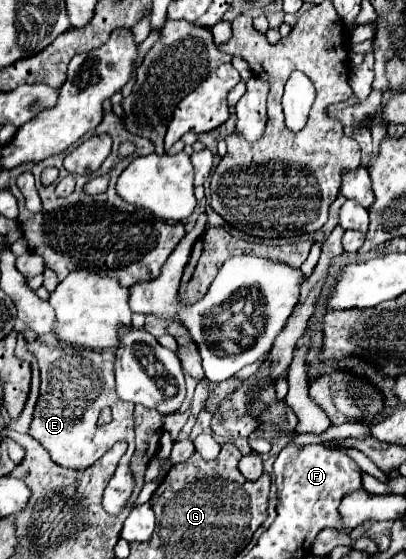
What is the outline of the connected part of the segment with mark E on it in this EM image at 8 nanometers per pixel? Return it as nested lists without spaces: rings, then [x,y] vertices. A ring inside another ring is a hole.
[[[40,341],[26,343],[26,349],[38,359],[40,367],[40,395],[34,407],[30,437],[36,439],[48,453],[56,465],[68,469],[86,469],[94,465],[102,453],[106,453],[116,441],[124,439],[128,444],[127,451],[120,459],[116,473],[106,485],[103,494],[103,508],[118,515],[126,505],[134,479],[130,471],[130,459],[134,453],[134,403],[120,401],[114,387],[114,357],[110,351],[92,351],[84,347],[50,347]],[[104,407],[112,409],[112,423],[98,427],[98,415]]]

